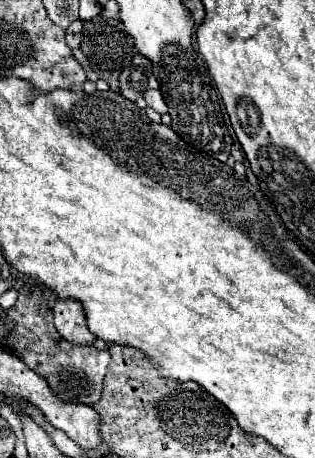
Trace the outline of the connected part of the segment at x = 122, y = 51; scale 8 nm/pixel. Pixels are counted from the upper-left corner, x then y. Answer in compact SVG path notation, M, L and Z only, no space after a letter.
M95 17L85 23L83 53L87 55L93 71L109 83L111 89L119 89L119 73L131 63L135 47L127 37L119 19Z

